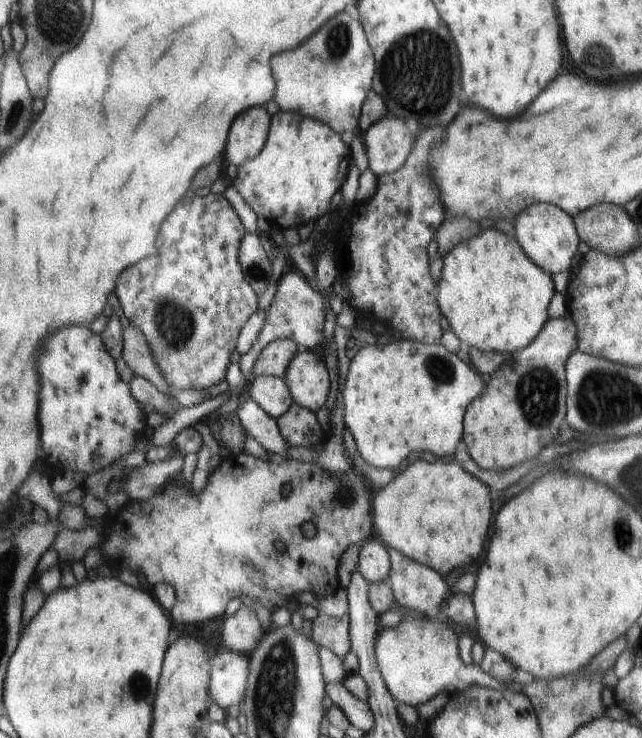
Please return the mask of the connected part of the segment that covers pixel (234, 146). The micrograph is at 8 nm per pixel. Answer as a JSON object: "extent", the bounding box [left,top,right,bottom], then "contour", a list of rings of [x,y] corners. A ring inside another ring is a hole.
{"extent":[225,106,273,167],"contour":[[[257,106],[242,114],[236,120],[236,126],[232,126],[225,162],[241,167],[260,156],[267,148],[272,125],[273,116],[265,106]]]}

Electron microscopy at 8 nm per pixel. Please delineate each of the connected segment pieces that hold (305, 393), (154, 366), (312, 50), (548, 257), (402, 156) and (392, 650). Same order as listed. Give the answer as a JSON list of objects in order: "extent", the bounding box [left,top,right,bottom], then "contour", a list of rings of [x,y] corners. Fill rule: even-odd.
[{"extent":[286,349,332,412],"contour":[[[301,349],[286,379],[296,403],[314,412],[320,412],[328,404],[332,376],[322,350]]]},{"extent":[123,323,172,392],"contour":[[[131,323],[125,328],[123,335],[125,338],[124,359],[130,368],[136,374],[155,382],[162,390],[168,392],[172,384],[163,373],[144,331]]]},{"extent":[275,12,377,135],"contour":[[[344,12],[336,16],[332,22],[328,22],[328,26],[324,26],[324,30],[316,34],[316,38],[296,48],[294,56],[292,52],[284,52],[276,56],[276,80],[279,88],[275,100],[281,110],[302,113],[320,119],[341,135],[346,132],[354,134],[360,128],[364,105],[367,104],[369,94],[374,89],[377,69],[376,53],[374,47],[368,44],[368,36],[364,32],[362,22],[358,22],[348,12]]]},{"extent":[514,204,579,275],"contour":[[[534,204],[514,220],[519,245],[542,270],[549,275],[570,270],[570,262],[578,251],[579,239],[573,217],[552,204]]]},{"extent":[364,115,418,177],"contour":[[[392,115],[372,126],[365,133],[364,139],[371,162],[371,169],[377,177],[394,174],[404,168],[418,141],[418,138],[412,133],[411,123],[404,122],[400,118],[394,118]]]},{"extent":[377,616,512,707],"contour":[[[408,616],[397,627],[381,630],[378,640],[377,657],[380,668],[388,688],[398,702],[418,707],[442,692],[449,692],[451,695],[476,685],[494,690],[512,688],[512,684],[492,678],[479,666],[462,662],[460,636],[452,628],[448,628],[444,619],[433,621]]]}]

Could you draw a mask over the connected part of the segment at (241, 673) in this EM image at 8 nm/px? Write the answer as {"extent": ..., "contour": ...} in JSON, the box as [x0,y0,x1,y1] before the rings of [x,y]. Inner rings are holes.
{"extent":[211,648,251,711],"contour":[[[228,648],[214,653],[212,665],[211,698],[228,711],[246,700],[251,677],[249,654]]]}

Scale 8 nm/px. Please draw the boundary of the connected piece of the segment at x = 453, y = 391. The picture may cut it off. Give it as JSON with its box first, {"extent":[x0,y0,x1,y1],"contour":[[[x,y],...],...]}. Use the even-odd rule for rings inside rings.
{"extent":[344,339,484,472],"contour":[[[410,339],[401,342],[392,342],[387,345],[381,342],[375,345],[365,344],[351,361],[351,367],[347,378],[346,388],[344,391],[345,404],[345,423],[347,427],[354,433],[356,442],[358,443],[363,458],[378,468],[387,468],[394,472],[399,472],[406,467],[415,457],[430,456],[439,459],[454,459],[456,452],[462,440],[466,437],[466,414],[476,399],[484,394],[484,382],[482,378],[468,366],[468,362],[464,362],[457,353],[452,352],[446,345],[427,345],[420,341],[412,341]]]}

